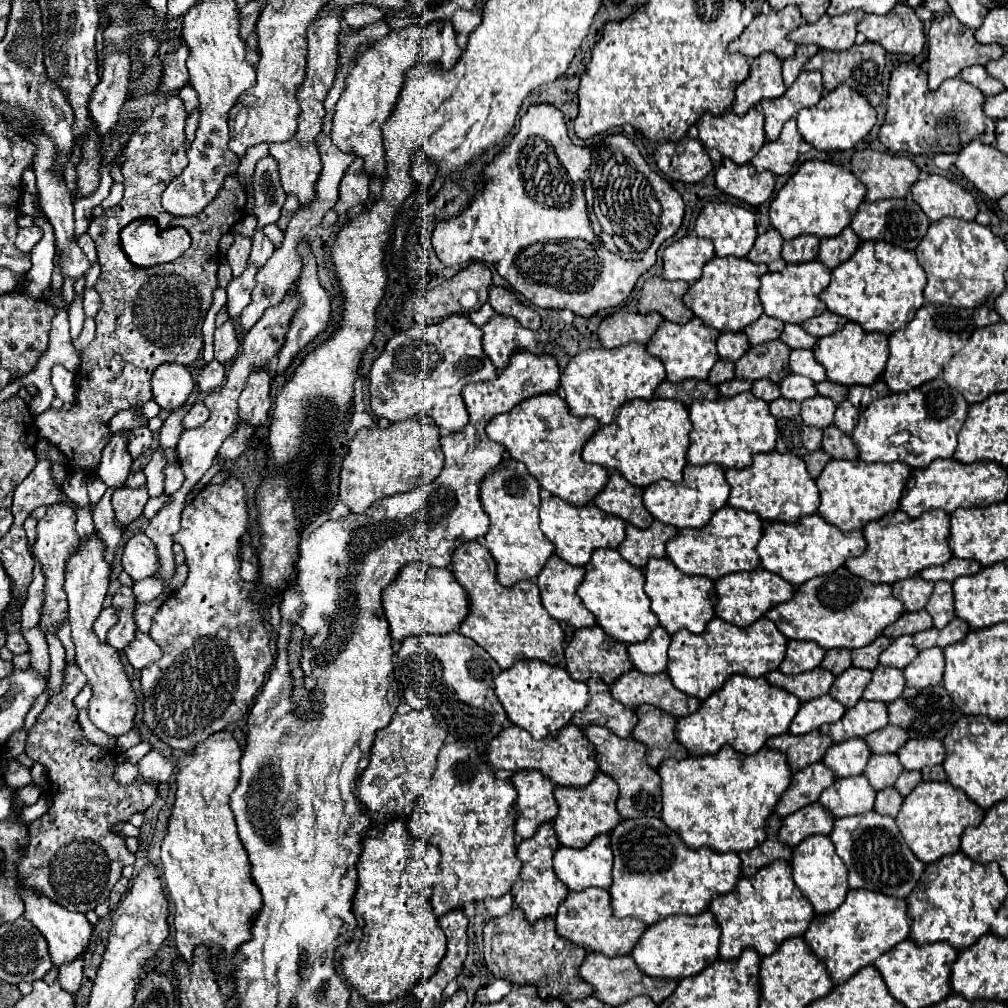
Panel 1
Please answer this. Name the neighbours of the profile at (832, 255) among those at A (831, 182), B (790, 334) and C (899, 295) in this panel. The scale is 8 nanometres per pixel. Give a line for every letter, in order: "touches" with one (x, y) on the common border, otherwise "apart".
A: touches (836, 234)
B: apart
C: touches (848, 258)

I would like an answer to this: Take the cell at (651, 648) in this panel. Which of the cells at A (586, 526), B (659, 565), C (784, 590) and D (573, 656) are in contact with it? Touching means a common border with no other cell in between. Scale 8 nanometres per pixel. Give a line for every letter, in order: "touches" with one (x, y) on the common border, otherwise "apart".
A: apart
B: touches (665, 630)
C: apart
D: touches (630, 661)

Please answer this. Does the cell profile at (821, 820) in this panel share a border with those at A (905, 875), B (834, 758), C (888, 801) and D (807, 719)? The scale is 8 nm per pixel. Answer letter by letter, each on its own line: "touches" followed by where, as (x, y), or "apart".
A: touches (832, 826)
B: apart
C: apart
D: apart

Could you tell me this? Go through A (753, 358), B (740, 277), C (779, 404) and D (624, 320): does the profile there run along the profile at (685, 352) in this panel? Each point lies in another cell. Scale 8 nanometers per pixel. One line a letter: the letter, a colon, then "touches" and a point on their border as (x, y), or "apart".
A: apart
B: touches (707, 325)
C: apart
D: touches (654, 332)

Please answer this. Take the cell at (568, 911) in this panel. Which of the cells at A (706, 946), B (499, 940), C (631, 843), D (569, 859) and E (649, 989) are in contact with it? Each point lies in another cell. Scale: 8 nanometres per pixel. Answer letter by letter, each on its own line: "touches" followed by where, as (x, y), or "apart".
A: touches (638, 940)
B: touches (568, 938)
C: touches (623, 917)
D: touches (588, 888)
E: touches (607, 955)

